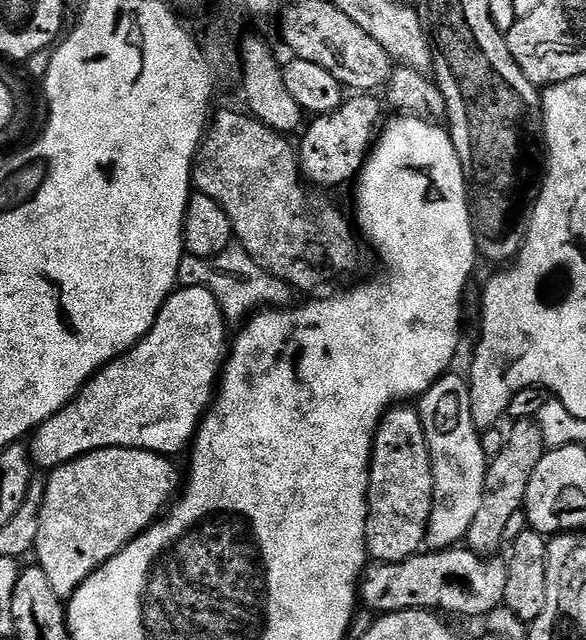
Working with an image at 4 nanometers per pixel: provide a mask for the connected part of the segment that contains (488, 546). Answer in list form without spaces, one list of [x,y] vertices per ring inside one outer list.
[[[531,418],[520,419],[512,428],[507,428],[502,451],[491,456],[486,481],[484,482],[484,492],[482,493],[482,505],[478,505],[478,513],[474,513],[474,522],[470,524],[466,536],[466,546],[475,555],[492,557],[505,542],[509,534],[508,526],[512,523],[512,518],[521,514],[524,506],[524,494],[528,492],[530,477],[534,469],[538,469],[538,461],[542,461],[546,446],[543,435],[539,431],[539,425]]]

